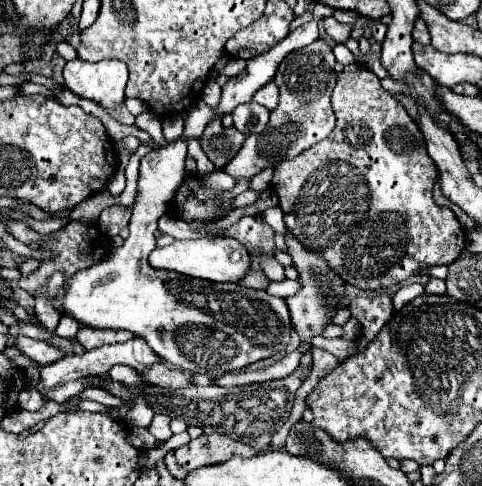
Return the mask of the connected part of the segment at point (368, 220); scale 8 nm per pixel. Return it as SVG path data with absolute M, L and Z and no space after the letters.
M362 63L346 65L338 73L338 83L336 83L336 87L332 91L332 107L334 107L334 113L336 113L336 127L334 127L334 131L324 141L320 141L320 143L312 145L310 149L306 149L304 153L300 153L300 157L286 159L280 165L276 165L276 169L274 169L272 189L280 197L280 209L284 211L286 227L294 233L294 237L300 239L300 243L304 247L308 247L312 253L324 257L336 269L336 273L340 273L340 277L344 277L346 283L356 285L360 289L386 289L386 287L392 287L396 283L408 279L410 275L420 273L420 269L424 269L424 267L450 265L450 261L456 259L464 251L464 247L466 247L466 233L464 233L462 225L458 223L456 215L448 207L438 207L434 203L434 199L432 199L432 189L434 189L438 173L436 173L434 161L426 153L424 135L418 129L416 121L406 113L402 103L392 93L382 89L380 79Z

